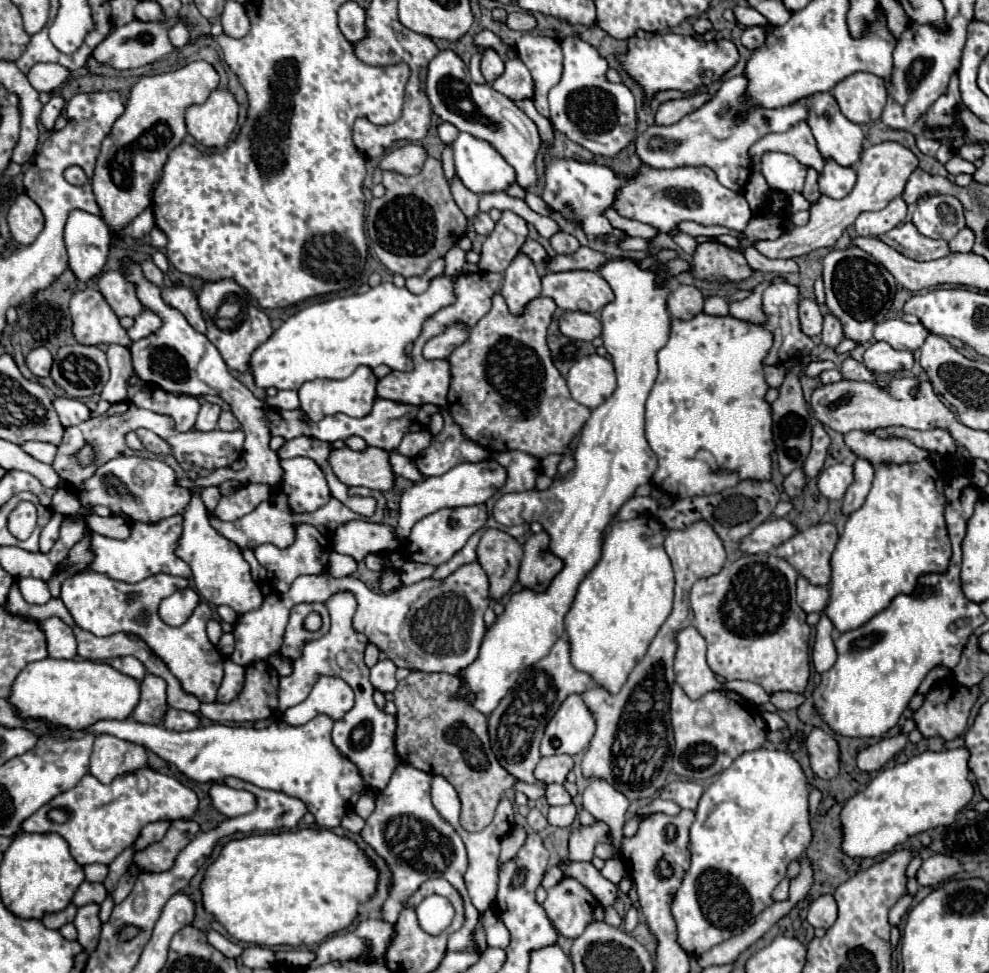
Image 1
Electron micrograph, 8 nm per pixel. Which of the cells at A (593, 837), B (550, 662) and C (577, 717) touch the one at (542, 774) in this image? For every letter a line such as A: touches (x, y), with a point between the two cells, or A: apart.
A: apart
B: touches (534, 768)
C: touches (560, 754)

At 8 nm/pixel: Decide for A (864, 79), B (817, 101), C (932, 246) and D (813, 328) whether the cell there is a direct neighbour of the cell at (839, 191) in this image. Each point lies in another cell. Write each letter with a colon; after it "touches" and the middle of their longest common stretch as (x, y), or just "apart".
A: apart
B: touches (838, 162)
C: apart
D: apart

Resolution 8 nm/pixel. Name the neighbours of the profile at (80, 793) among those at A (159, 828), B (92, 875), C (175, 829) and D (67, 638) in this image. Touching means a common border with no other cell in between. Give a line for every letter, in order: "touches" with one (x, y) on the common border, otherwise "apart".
A: touches (150, 822)
B: touches (95, 862)
C: touches (181, 818)
D: apart

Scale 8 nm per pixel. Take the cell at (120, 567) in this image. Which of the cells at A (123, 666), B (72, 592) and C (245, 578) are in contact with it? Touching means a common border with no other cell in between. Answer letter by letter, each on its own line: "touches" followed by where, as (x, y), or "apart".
A: apart
B: touches (138, 580)
C: touches (174, 547)

